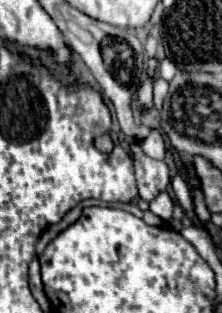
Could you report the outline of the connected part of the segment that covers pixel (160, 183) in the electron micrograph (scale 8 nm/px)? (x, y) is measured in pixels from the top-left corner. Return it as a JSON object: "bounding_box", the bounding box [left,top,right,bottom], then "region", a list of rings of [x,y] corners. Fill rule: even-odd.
{"bounding_box":[131,140,169,202],"region":[[[137,140],[131,144],[131,156],[135,162],[135,178],[139,188],[139,198],[151,202],[169,184],[169,168],[163,160],[149,158]]]}

